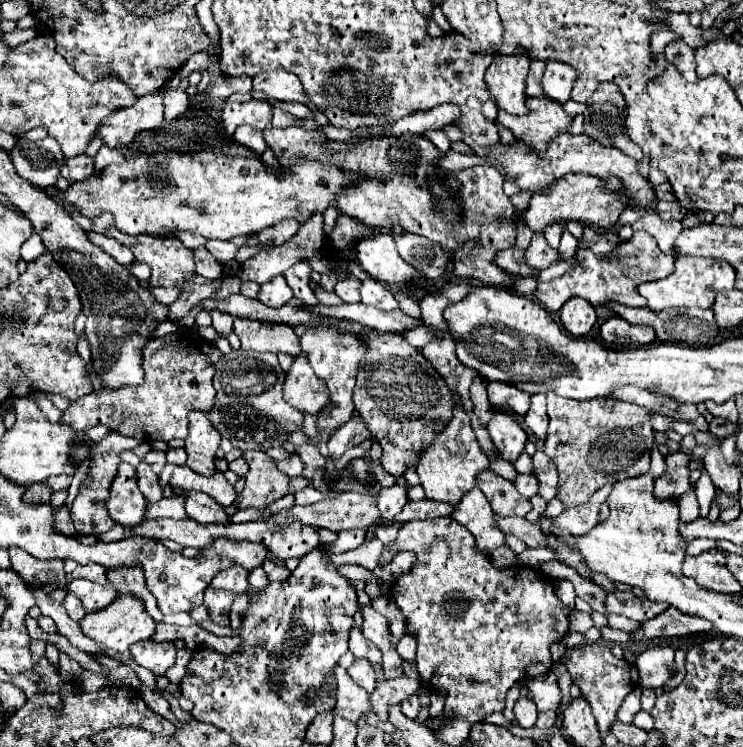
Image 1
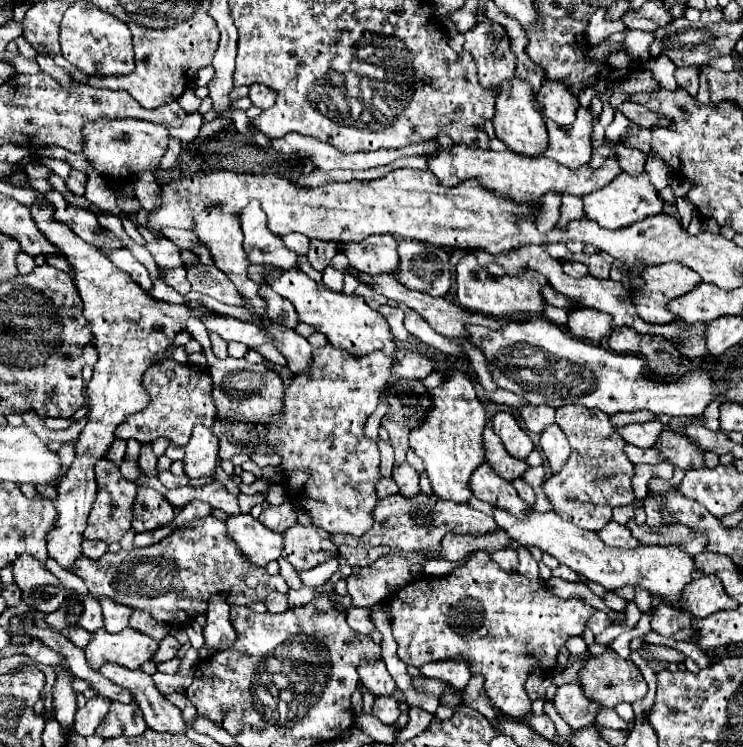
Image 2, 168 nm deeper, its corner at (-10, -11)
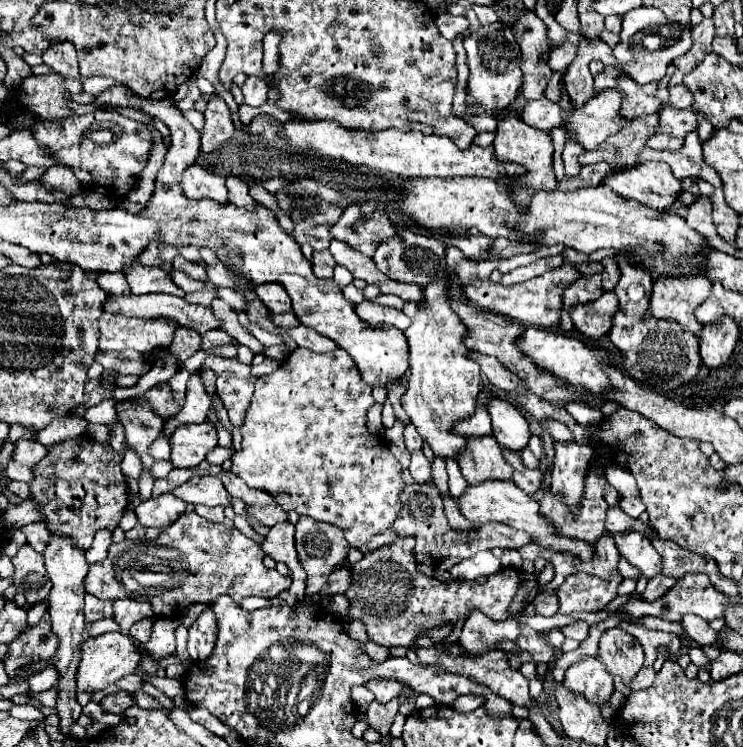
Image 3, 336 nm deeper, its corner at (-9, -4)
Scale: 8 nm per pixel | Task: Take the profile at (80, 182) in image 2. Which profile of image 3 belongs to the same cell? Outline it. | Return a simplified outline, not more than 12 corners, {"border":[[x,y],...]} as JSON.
{"border":[[50,167],[40,181],[68,195],[82,191],[70,167]]}

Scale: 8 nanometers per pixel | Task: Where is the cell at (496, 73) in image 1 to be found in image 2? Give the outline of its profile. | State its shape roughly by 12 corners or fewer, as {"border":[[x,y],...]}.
{"border":[[533,90],[497,94],[493,130],[515,154],[543,156],[547,130]]}

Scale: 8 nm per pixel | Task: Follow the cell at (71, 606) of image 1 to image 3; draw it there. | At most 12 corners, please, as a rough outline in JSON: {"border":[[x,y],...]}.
{"border":[[86,595],[88,623],[112,617],[112,603]]}

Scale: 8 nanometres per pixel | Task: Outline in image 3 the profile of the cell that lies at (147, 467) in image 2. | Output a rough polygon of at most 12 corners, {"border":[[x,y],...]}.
{"border":[[116,405],[128,447],[152,467],[150,445],[164,421],[138,405]]}

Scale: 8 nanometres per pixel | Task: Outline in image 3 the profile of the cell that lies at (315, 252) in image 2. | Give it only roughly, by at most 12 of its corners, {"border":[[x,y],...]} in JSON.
{"border":[[328,249],[314,251],[314,275],[330,279],[334,257]]}

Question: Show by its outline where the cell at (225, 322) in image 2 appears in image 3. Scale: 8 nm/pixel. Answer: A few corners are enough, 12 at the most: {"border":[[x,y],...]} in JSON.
{"border":[[166,295],[108,297],[106,311],[166,317],[200,335],[220,329],[212,307]]}

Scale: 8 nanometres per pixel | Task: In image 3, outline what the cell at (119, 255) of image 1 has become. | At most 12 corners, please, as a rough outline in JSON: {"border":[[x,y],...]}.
{"border":[[124,267],[134,295],[186,295],[160,267]]}

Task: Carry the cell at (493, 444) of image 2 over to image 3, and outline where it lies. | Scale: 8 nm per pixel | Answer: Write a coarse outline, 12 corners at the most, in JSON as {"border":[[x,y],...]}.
{"border":[[476,409],[470,421],[458,425],[468,437],[492,435],[488,411]]}

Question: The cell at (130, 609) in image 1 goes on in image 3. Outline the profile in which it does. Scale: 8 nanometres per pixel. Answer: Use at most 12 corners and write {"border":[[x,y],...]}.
{"border":[[88,637],[78,691],[102,691],[142,659],[132,637]]}

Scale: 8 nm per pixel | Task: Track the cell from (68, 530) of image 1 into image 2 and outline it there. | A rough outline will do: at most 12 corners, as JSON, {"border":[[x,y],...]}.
{"border":[[84,539],[83,554],[91,560],[99,560],[108,551],[103,541]]}

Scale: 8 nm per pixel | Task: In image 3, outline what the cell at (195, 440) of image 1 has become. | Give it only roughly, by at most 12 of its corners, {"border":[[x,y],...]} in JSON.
{"border":[[180,425],[170,439],[170,461],[192,469],[216,447],[216,427]]}

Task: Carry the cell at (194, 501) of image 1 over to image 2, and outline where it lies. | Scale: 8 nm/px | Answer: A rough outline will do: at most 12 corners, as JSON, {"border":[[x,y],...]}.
{"border":[[251,514],[229,516],[231,538],[253,564],[281,556],[283,536]]}

